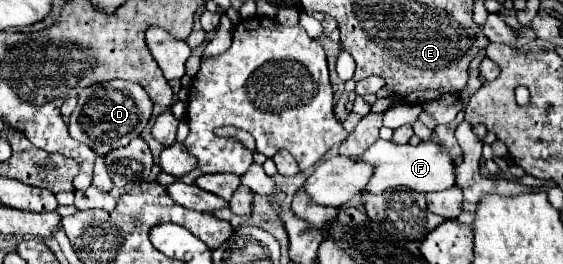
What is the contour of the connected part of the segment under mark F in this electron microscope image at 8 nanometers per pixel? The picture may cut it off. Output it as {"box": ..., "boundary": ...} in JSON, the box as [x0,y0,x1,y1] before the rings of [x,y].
{"box":[359,139,455,195],"boundary":[[[379,139],[363,155],[359,155],[359,159],[373,167],[373,175],[363,189],[365,193],[371,195],[381,195],[387,189],[397,189],[397,187],[407,187],[419,193],[431,193],[431,191],[445,191],[447,187],[455,185],[455,163],[433,141],[421,141],[417,147],[413,147]]]}

